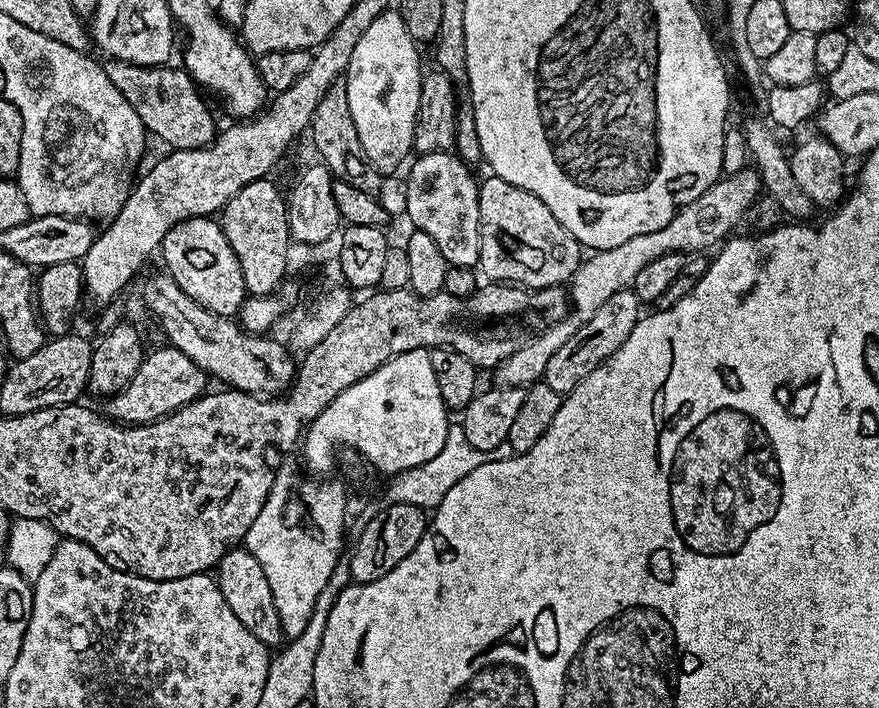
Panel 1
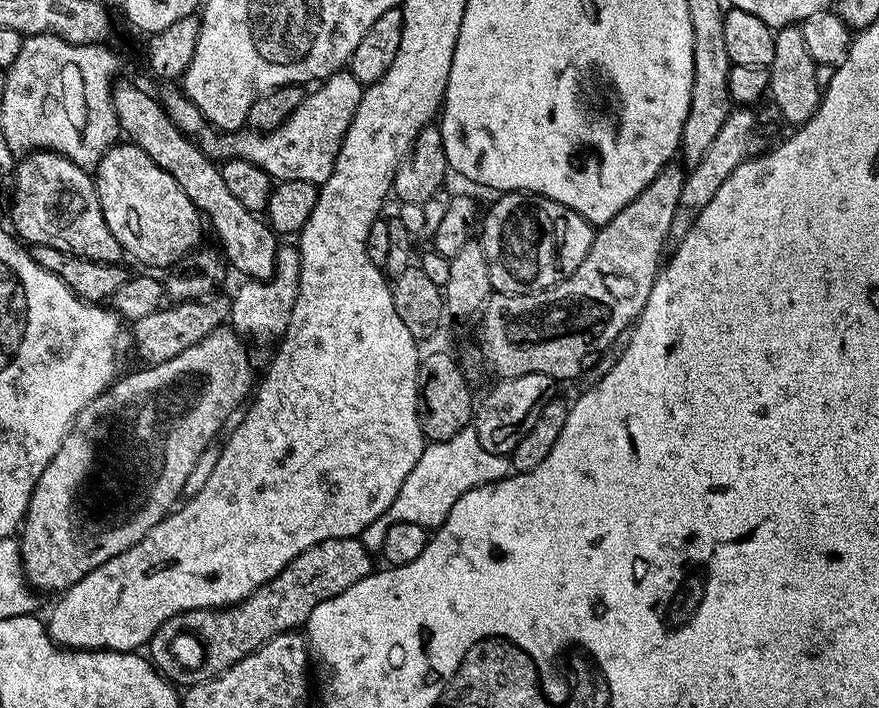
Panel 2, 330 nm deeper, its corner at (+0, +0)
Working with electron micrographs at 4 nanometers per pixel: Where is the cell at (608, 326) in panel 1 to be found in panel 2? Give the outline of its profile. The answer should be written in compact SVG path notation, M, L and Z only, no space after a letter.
M733 107L726 122L722 122L722 126L719 127L714 142L710 142L710 146L707 147L706 154L702 154L702 158L687 169L682 194L678 197L678 210L674 210L674 219L670 221L669 241L678 242L692 229L700 211L712 201L714 194L718 194L722 182L726 182L726 178L730 178L730 174L749 159L748 147L753 147L754 144L751 131L756 122L756 115L751 107Z

